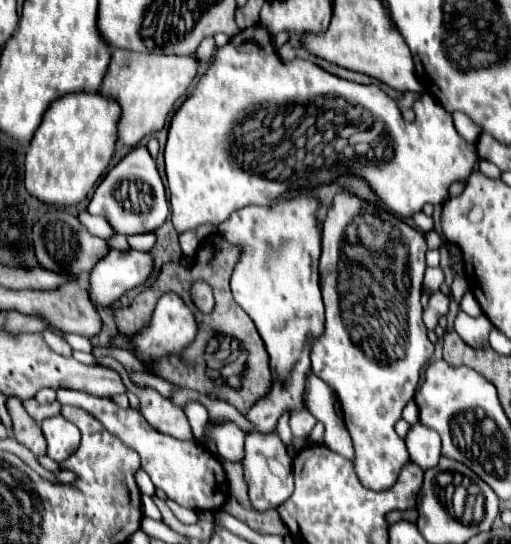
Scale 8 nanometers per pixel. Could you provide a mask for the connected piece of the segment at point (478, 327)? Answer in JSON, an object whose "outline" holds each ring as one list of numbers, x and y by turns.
{"outline":[[459,312,455,318,455,332,471,346,479,346,487,342,487,334,493,328,488,318,482,314,479,318,471,318,465,312]]}

